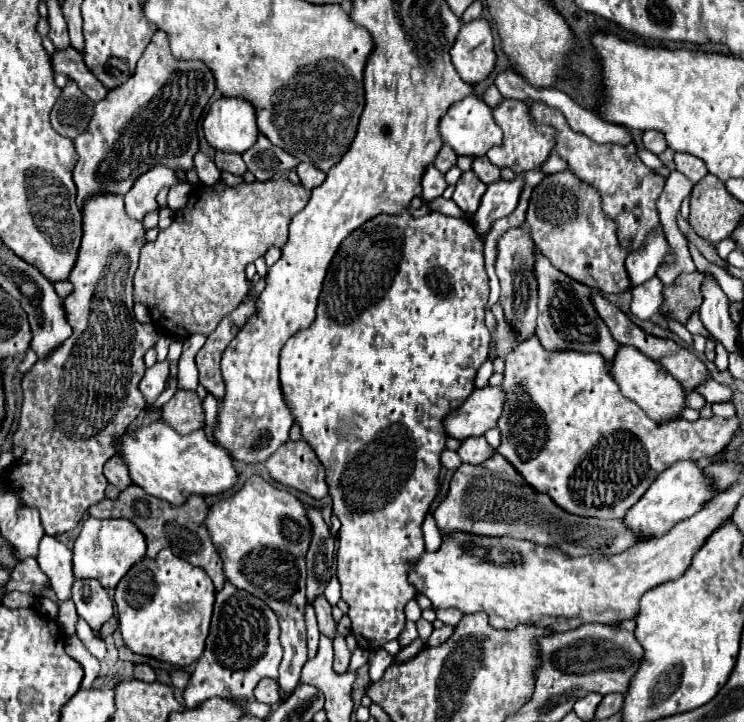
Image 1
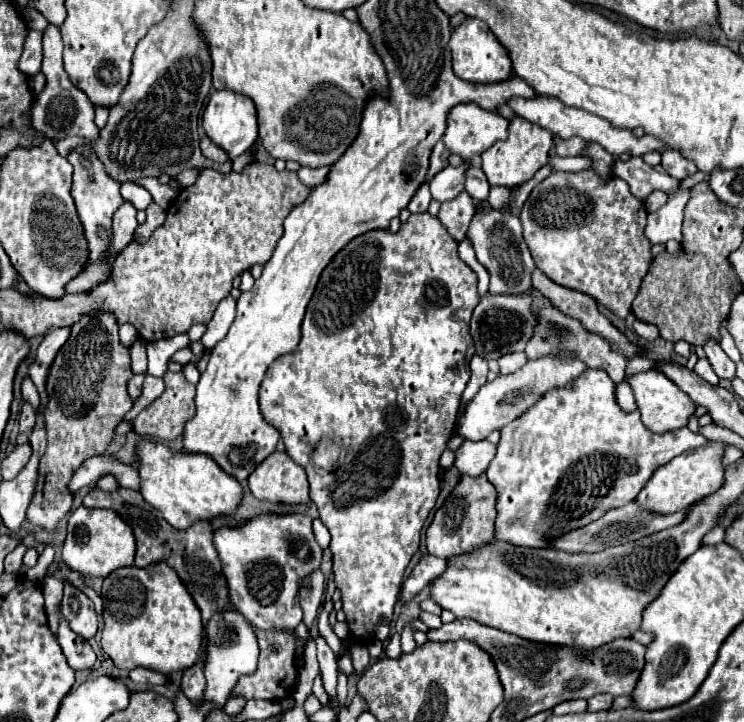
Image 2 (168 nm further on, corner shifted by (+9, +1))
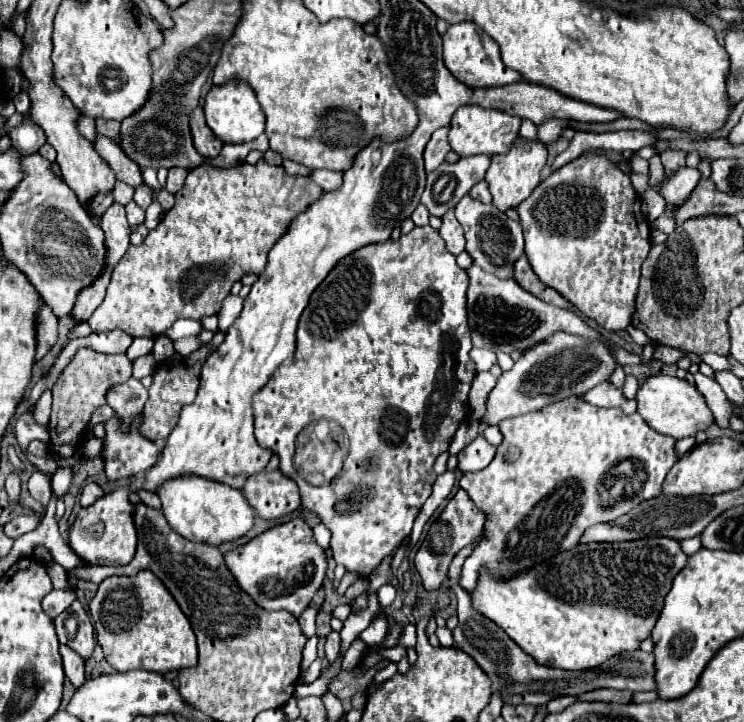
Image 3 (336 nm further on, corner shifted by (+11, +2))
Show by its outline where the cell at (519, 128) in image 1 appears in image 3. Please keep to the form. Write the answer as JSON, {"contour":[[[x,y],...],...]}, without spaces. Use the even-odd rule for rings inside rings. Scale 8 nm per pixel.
{"contour":[[[518,140],[522,146],[512,146],[506,154],[494,154],[490,156],[490,168],[486,172],[486,182],[490,186],[490,194],[494,198],[494,206],[498,210],[506,210],[512,206],[518,206],[522,200],[526,200],[532,190],[540,184],[540,172],[546,164],[548,150],[540,140]]]}

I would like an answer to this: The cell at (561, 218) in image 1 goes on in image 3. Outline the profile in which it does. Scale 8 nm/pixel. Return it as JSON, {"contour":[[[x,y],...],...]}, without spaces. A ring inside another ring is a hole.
{"contour":[[[588,154],[542,180],[540,186],[536,186],[536,190],[518,206],[518,214],[526,238],[526,256],[536,276],[546,286],[558,290],[574,308],[596,320],[602,328],[626,330],[634,314],[640,266],[650,252],[650,222],[640,214],[640,198],[636,198],[630,178],[608,158]]]}

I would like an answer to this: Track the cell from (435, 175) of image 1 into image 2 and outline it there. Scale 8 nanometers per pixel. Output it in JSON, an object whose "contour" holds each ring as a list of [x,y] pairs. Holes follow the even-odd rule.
{"contour":[[[424,183],[424,185],[416,191],[414,199],[410,201],[408,211],[410,211],[410,213],[426,213],[426,211],[428,211],[428,205],[430,205],[430,189],[428,189],[428,183]]]}

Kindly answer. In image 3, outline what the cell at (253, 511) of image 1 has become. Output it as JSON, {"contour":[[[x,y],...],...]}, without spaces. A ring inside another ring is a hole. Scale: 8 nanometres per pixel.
{"contour":[[[300,518],[272,526],[248,544],[226,552],[224,560],[238,586],[248,592],[262,610],[288,610],[294,616],[300,616],[306,610],[326,574],[326,554],[316,544],[312,528]]]}

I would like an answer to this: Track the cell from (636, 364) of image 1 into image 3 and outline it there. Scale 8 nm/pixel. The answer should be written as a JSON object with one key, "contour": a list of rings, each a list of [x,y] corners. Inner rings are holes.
{"contour":[[[658,374],[646,378],[636,394],[636,402],[638,402],[638,414],[650,428],[654,428],[660,434],[672,436],[676,440],[694,436],[698,430],[706,430],[714,422],[714,416],[706,406],[704,396],[692,384],[676,376]]]}

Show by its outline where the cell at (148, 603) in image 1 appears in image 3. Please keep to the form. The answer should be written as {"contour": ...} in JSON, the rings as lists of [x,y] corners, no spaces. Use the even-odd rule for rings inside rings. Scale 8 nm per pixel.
{"contour":[[[142,570],[136,576],[110,576],[102,580],[88,604],[88,612],[106,662],[118,672],[148,670],[164,674],[196,666],[198,662],[196,636],[188,618],[150,570]]]}

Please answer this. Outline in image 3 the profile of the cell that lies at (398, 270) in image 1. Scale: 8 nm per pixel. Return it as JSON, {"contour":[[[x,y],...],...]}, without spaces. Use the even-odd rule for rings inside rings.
{"contour":[[[416,226],[410,234],[402,234],[398,240],[362,246],[360,250],[354,250],[352,254],[342,258],[330,270],[330,274],[324,278],[324,282],[312,292],[310,302],[300,316],[294,362],[278,366],[276,374],[272,374],[268,384],[262,386],[254,394],[254,412],[256,412],[254,434],[256,434],[256,440],[260,442],[260,446],[270,448],[274,454],[278,454],[280,470],[286,476],[290,476],[292,480],[296,480],[296,484],[300,488],[302,506],[316,512],[320,516],[320,520],[326,524],[326,528],[332,532],[330,548],[334,552],[336,564],[342,564],[348,572],[354,572],[358,578],[370,578],[372,572],[382,564],[382,560],[386,556],[390,556],[394,550],[398,550],[402,546],[402,542],[412,534],[412,526],[414,526],[424,502],[428,500],[428,496],[432,492],[432,484],[436,480],[432,464],[440,452],[448,450],[448,444],[450,444],[456,428],[460,426],[460,422],[468,414],[468,392],[470,392],[470,384],[474,380],[476,370],[474,370],[474,362],[468,356],[468,352],[472,350],[472,342],[470,342],[470,330],[468,330],[468,320],[466,320],[466,290],[468,290],[468,272],[456,264],[456,256],[448,252],[438,230],[434,230],[432,226]],[[316,420],[320,424],[320,426],[316,426],[318,428],[316,432],[320,436],[326,434],[328,422],[338,422],[346,434],[346,448],[350,446],[350,454],[346,454],[348,458],[346,458],[344,474],[340,474],[340,476],[336,474],[332,478],[332,484],[328,484],[328,486],[308,484],[296,472],[296,468],[292,464],[294,444],[296,444],[300,430],[304,426],[308,426],[310,422],[316,422]]]}

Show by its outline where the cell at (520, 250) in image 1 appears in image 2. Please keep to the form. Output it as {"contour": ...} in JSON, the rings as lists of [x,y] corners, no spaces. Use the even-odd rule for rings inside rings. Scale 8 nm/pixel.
{"contour":[[[476,209],[466,239],[474,245],[478,261],[490,273],[490,293],[522,293],[530,289],[530,271],[534,271],[534,261],[524,243],[522,225],[516,215],[502,213],[498,209]]]}

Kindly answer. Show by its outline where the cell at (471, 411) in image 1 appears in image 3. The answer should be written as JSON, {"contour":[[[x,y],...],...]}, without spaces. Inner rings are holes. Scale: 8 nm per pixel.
{"contour":[[[556,332],[552,338],[528,348],[512,366],[512,370],[502,372],[494,390],[488,394],[486,412],[480,422],[486,426],[496,426],[504,418],[522,416],[568,396],[584,394],[596,384],[608,380],[614,368],[616,360],[606,346],[588,342],[586,338],[578,338],[574,334]]]}

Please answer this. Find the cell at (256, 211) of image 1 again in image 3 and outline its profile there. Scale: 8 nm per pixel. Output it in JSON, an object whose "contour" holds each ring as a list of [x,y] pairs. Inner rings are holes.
{"contour":[[[258,160],[256,166],[238,164],[232,168],[198,166],[188,170],[186,184],[176,192],[176,204],[168,210],[162,222],[150,230],[140,246],[128,248],[124,258],[118,262],[118,270],[112,272],[112,280],[104,302],[86,320],[92,332],[124,330],[130,336],[156,338],[178,318],[204,318],[218,314],[222,300],[230,294],[230,288],[244,274],[260,274],[266,266],[268,252],[276,240],[286,232],[294,216],[304,212],[312,202],[322,196],[322,188],[316,186],[308,176],[288,176],[282,166],[270,166]]]}

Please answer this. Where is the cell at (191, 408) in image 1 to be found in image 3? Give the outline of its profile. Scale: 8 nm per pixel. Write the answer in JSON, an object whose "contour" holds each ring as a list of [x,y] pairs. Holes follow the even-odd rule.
{"contour":[[[162,362],[156,366],[154,372],[154,384],[148,390],[150,398],[144,406],[142,412],[142,424],[140,424],[140,434],[144,434],[148,440],[156,442],[156,440],[166,440],[168,434],[174,430],[180,410],[182,406],[190,404],[196,398],[196,390],[198,390],[198,378],[200,378],[200,364],[196,364],[194,368],[186,368],[186,366],[178,366],[172,368],[170,364]]]}

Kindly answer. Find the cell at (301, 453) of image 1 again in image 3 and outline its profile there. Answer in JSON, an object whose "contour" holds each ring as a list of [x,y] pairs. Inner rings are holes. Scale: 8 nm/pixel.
{"contour":[[[262,470],[260,474],[254,474],[244,484],[242,492],[258,516],[266,520],[290,514],[300,506],[298,484],[292,478],[284,476],[280,470],[274,470],[270,474]]]}

